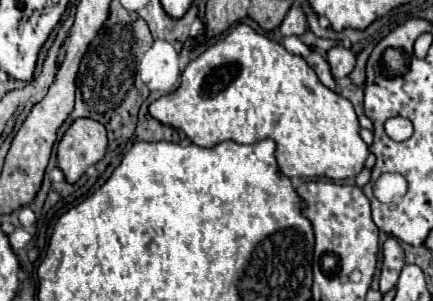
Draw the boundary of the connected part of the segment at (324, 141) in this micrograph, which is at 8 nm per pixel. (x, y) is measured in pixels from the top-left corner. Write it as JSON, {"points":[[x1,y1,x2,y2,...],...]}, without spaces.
{"points":[[239,23,225,39,209,45,209,49,195,57,185,67,179,89,151,103,149,113,161,123,185,131,185,135,201,147,213,147,221,141,255,143,271,137,277,143,279,167,291,179,353,179,365,167,365,159,369,155,369,147,359,135,361,127,353,105,339,93,327,89,303,57,285,51,281,43,267,39,245,23]]}

